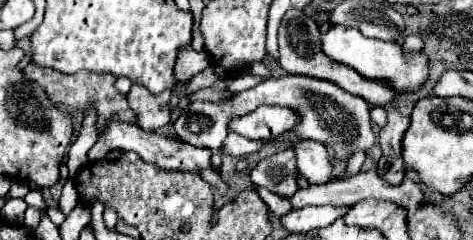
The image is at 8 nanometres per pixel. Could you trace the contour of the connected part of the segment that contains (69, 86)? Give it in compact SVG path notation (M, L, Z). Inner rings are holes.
M28 65L24 69L24 73L26 73L26 79L30 79L30 81L44 81L44 89L50 95L50 99L54 101L54 105L80 107L84 111L86 105L94 101L94 105L98 105L98 113L100 113L100 117L98 117L100 131L102 131L102 121L106 121L106 117L114 117L116 121L124 121L124 123L132 123L132 125L136 125L136 121L138 121L136 113L128 107L126 95L116 91L116 87L114 87L116 77L112 73L86 73L86 71L82 71L82 73L66 75L66 73L58 73L56 69L46 69L40 65Z

